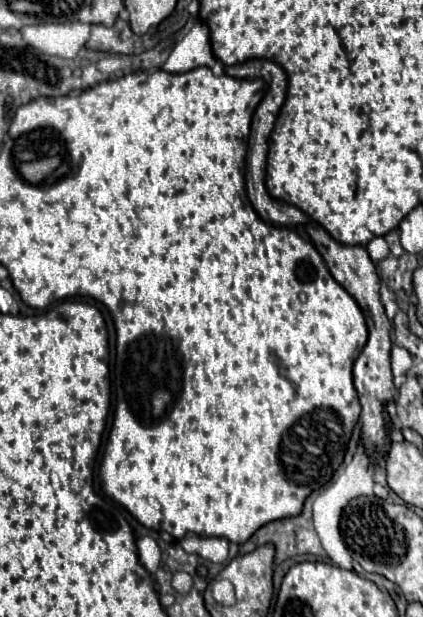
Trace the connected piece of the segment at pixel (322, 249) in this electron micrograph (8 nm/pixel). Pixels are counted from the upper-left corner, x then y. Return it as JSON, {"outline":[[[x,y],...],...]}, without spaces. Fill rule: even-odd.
{"outline":[[[307,223],[305,225],[305,233],[311,239],[311,243],[315,245],[315,249],[321,253],[321,257],[325,259],[331,275],[335,277],[335,281],[357,301],[359,309],[365,315],[367,321],[367,329],[369,329],[369,339],[367,345],[363,347],[359,359],[355,361],[353,367],[353,383],[355,389],[359,393],[359,401],[361,401],[361,439],[367,447],[371,447],[375,451],[375,455],[381,457],[381,449],[387,447],[389,443],[389,431],[387,431],[387,413],[385,413],[385,403],[389,399],[395,399],[397,389],[393,385],[393,375],[391,375],[391,323],[387,321],[385,309],[379,301],[379,273],[375,263],[369,259],[367,251],[363,247],[349,247],[343,245],[335,239],[331,239],[331,235],[317,223]]]}

